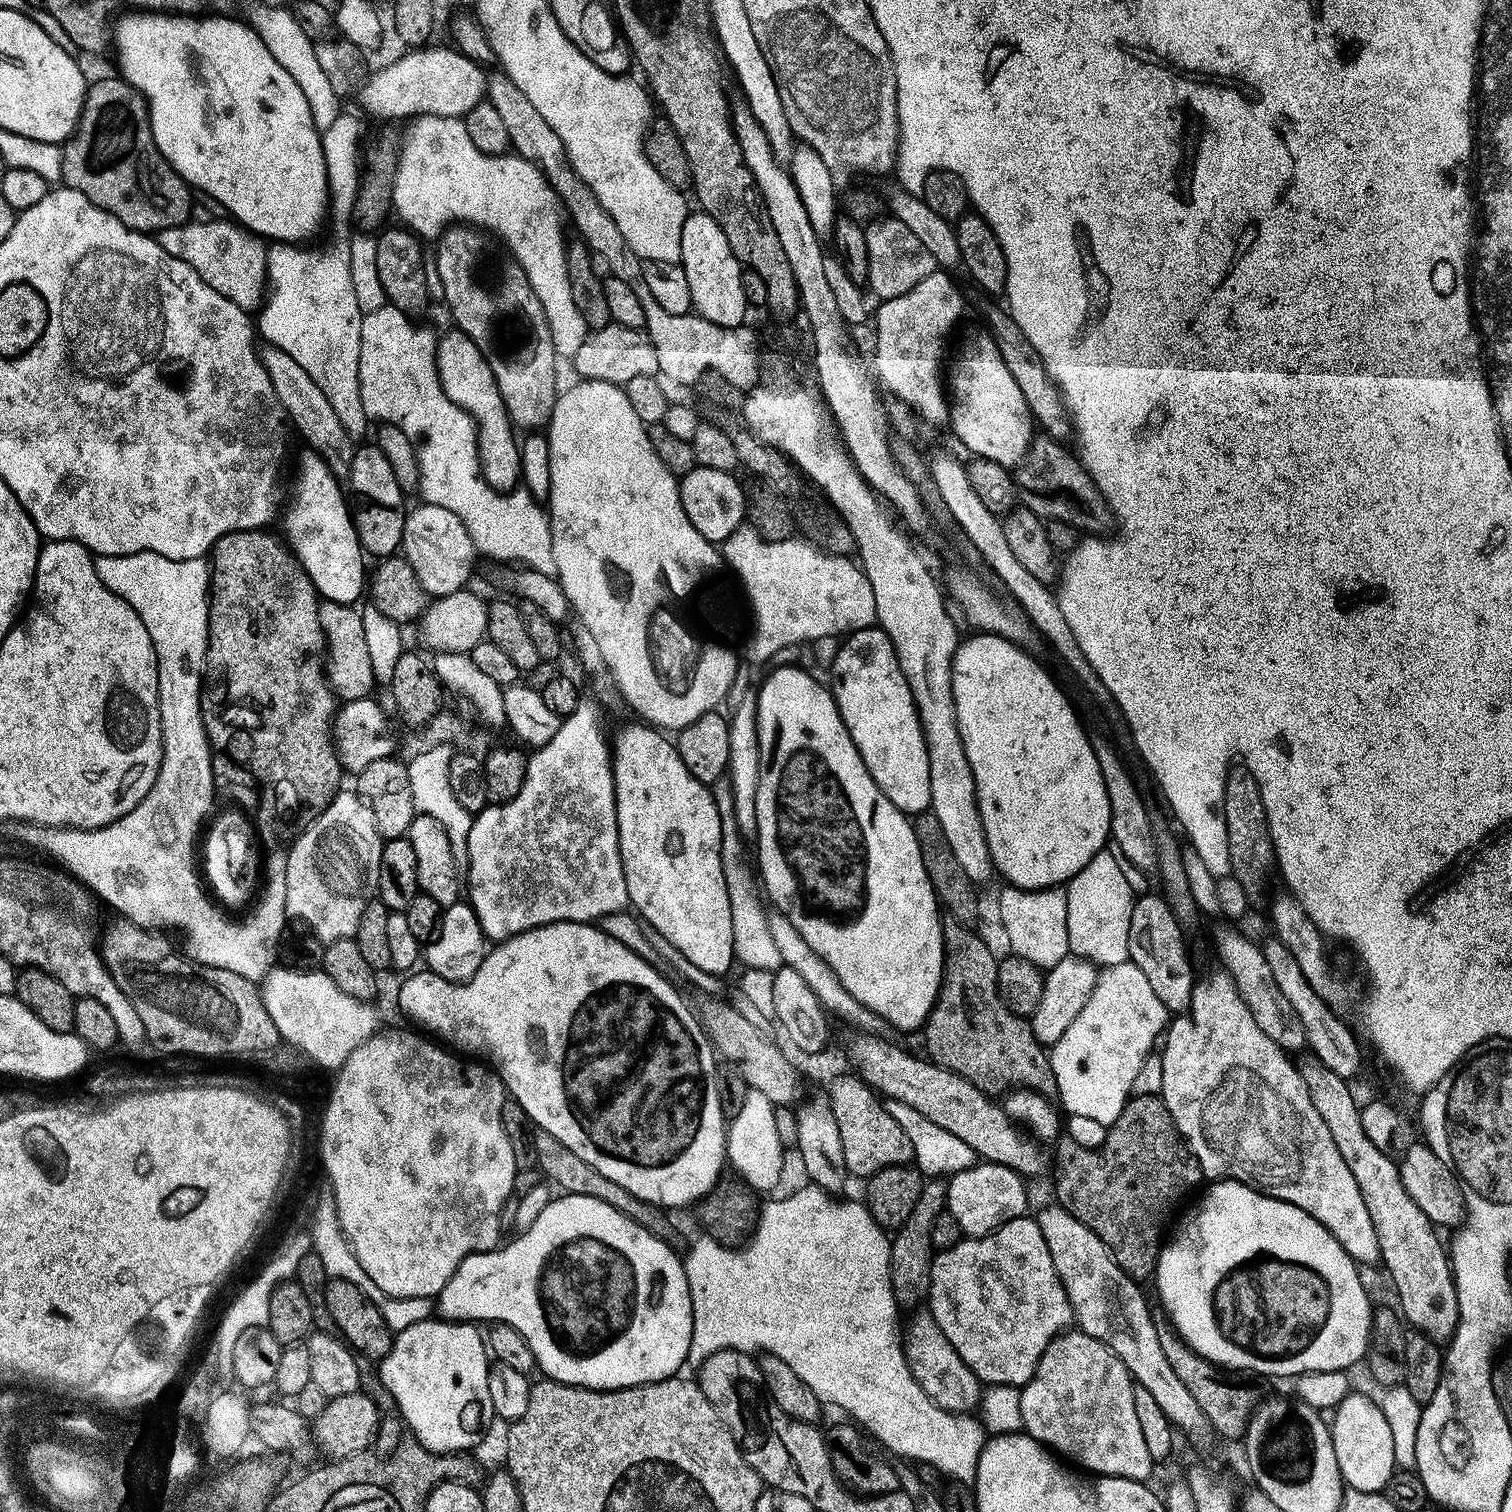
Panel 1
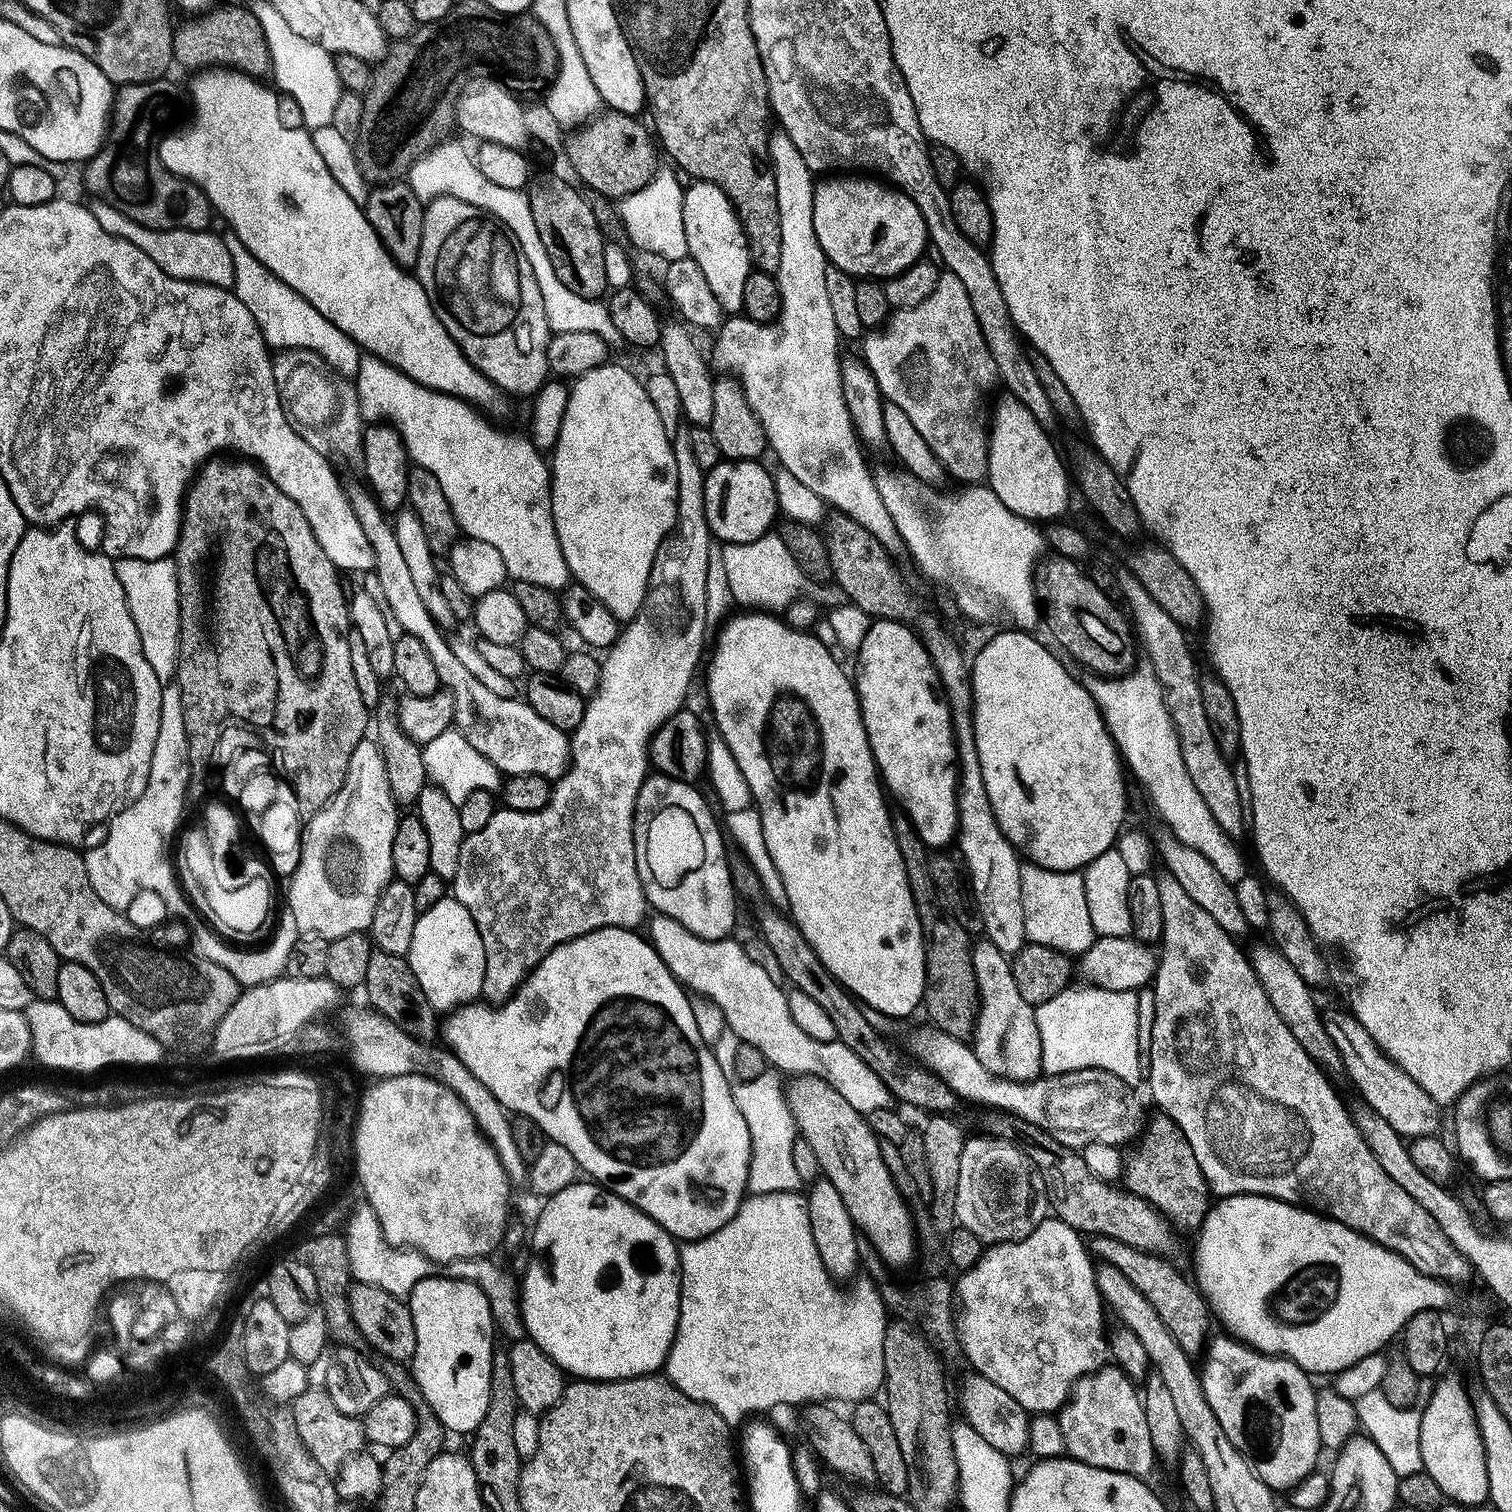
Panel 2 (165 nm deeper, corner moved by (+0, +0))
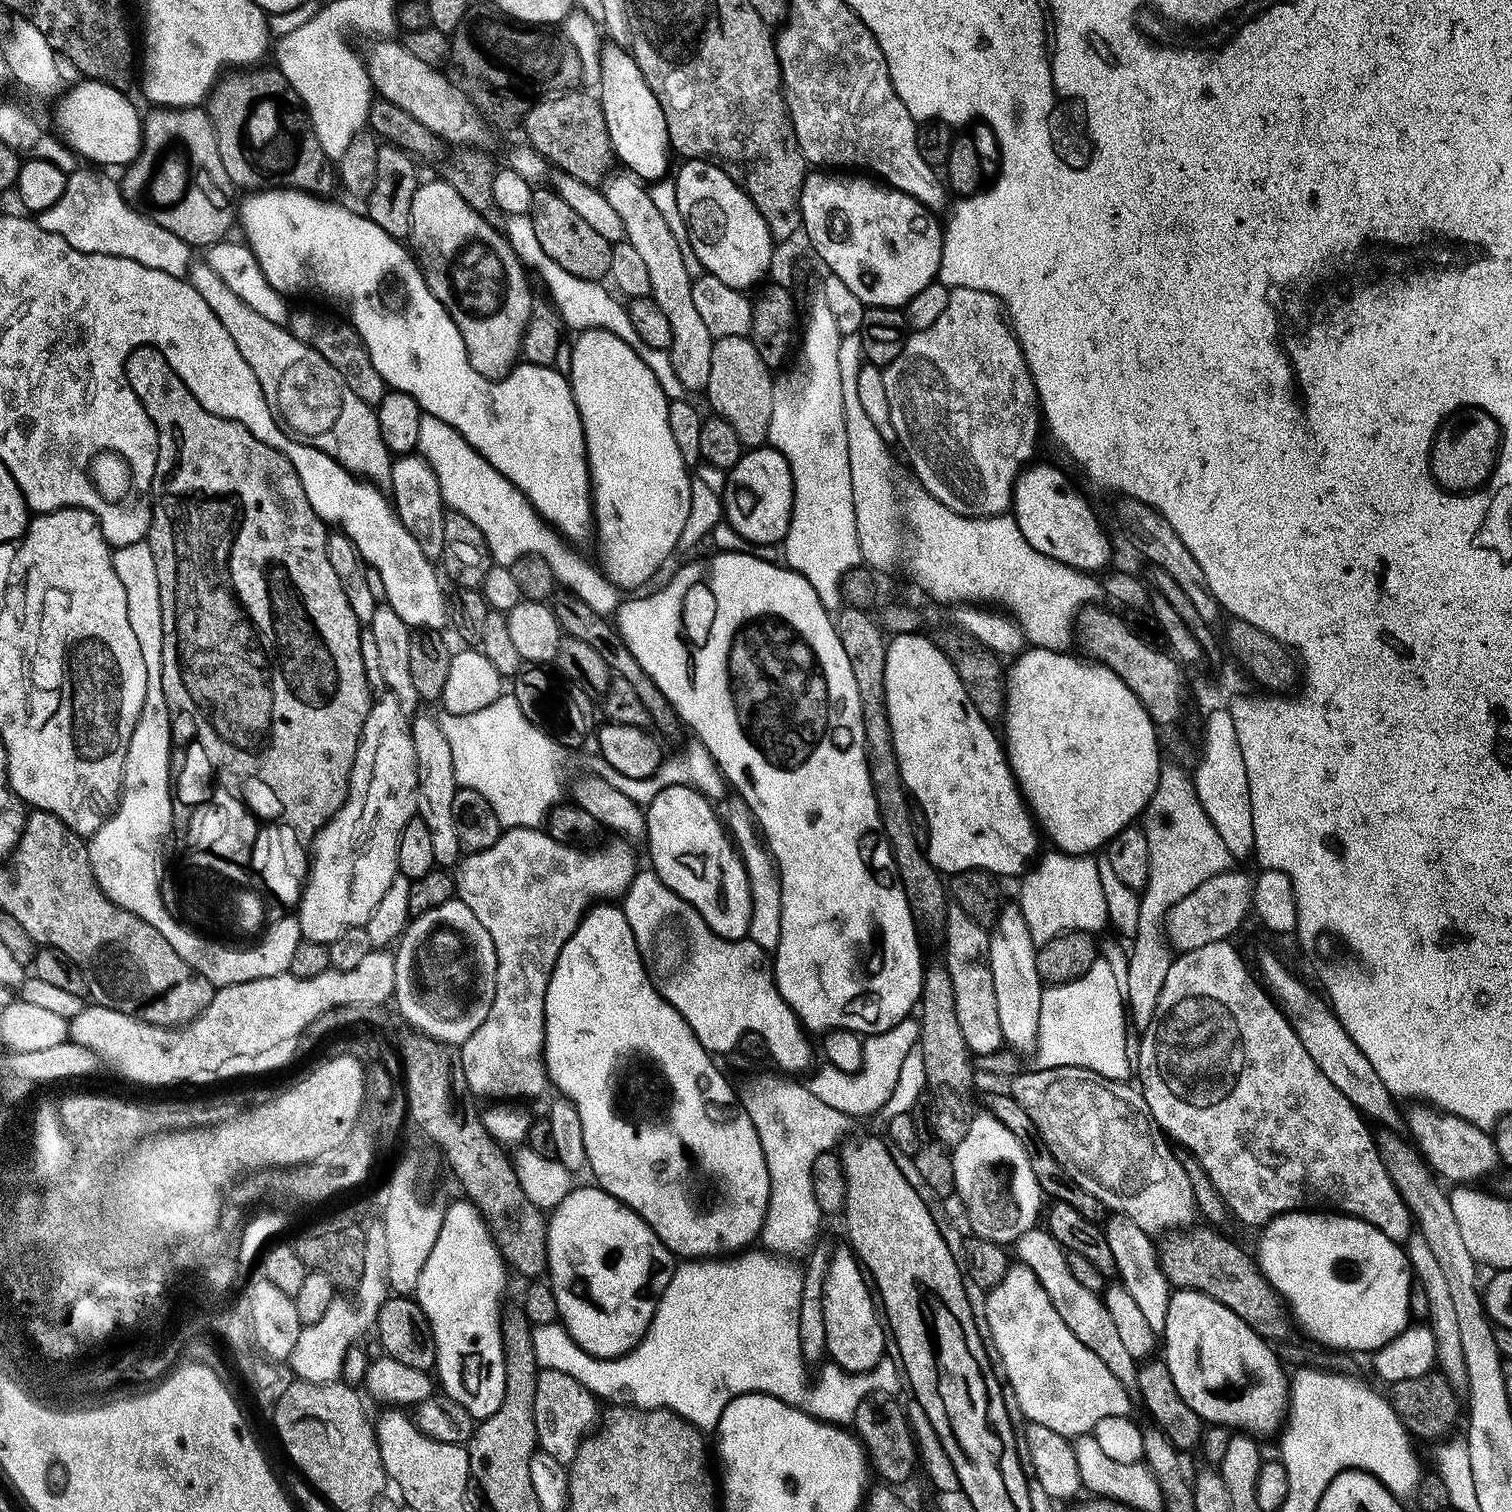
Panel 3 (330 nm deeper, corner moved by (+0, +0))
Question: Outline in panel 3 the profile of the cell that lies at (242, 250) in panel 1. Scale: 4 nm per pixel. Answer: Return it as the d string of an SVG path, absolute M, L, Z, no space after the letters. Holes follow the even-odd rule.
M80 166L69 172L62 198L58 198L50 210L39 213L38 223L42 230L50 230L50 234L66 238L74 250L130 258L130 262L142 262L142 266L162 270L162 274L187 277L194 263L193 249L182 242L178 234L158 226L129 206L120 192L119 183L100 172L103 171L92 166Z

